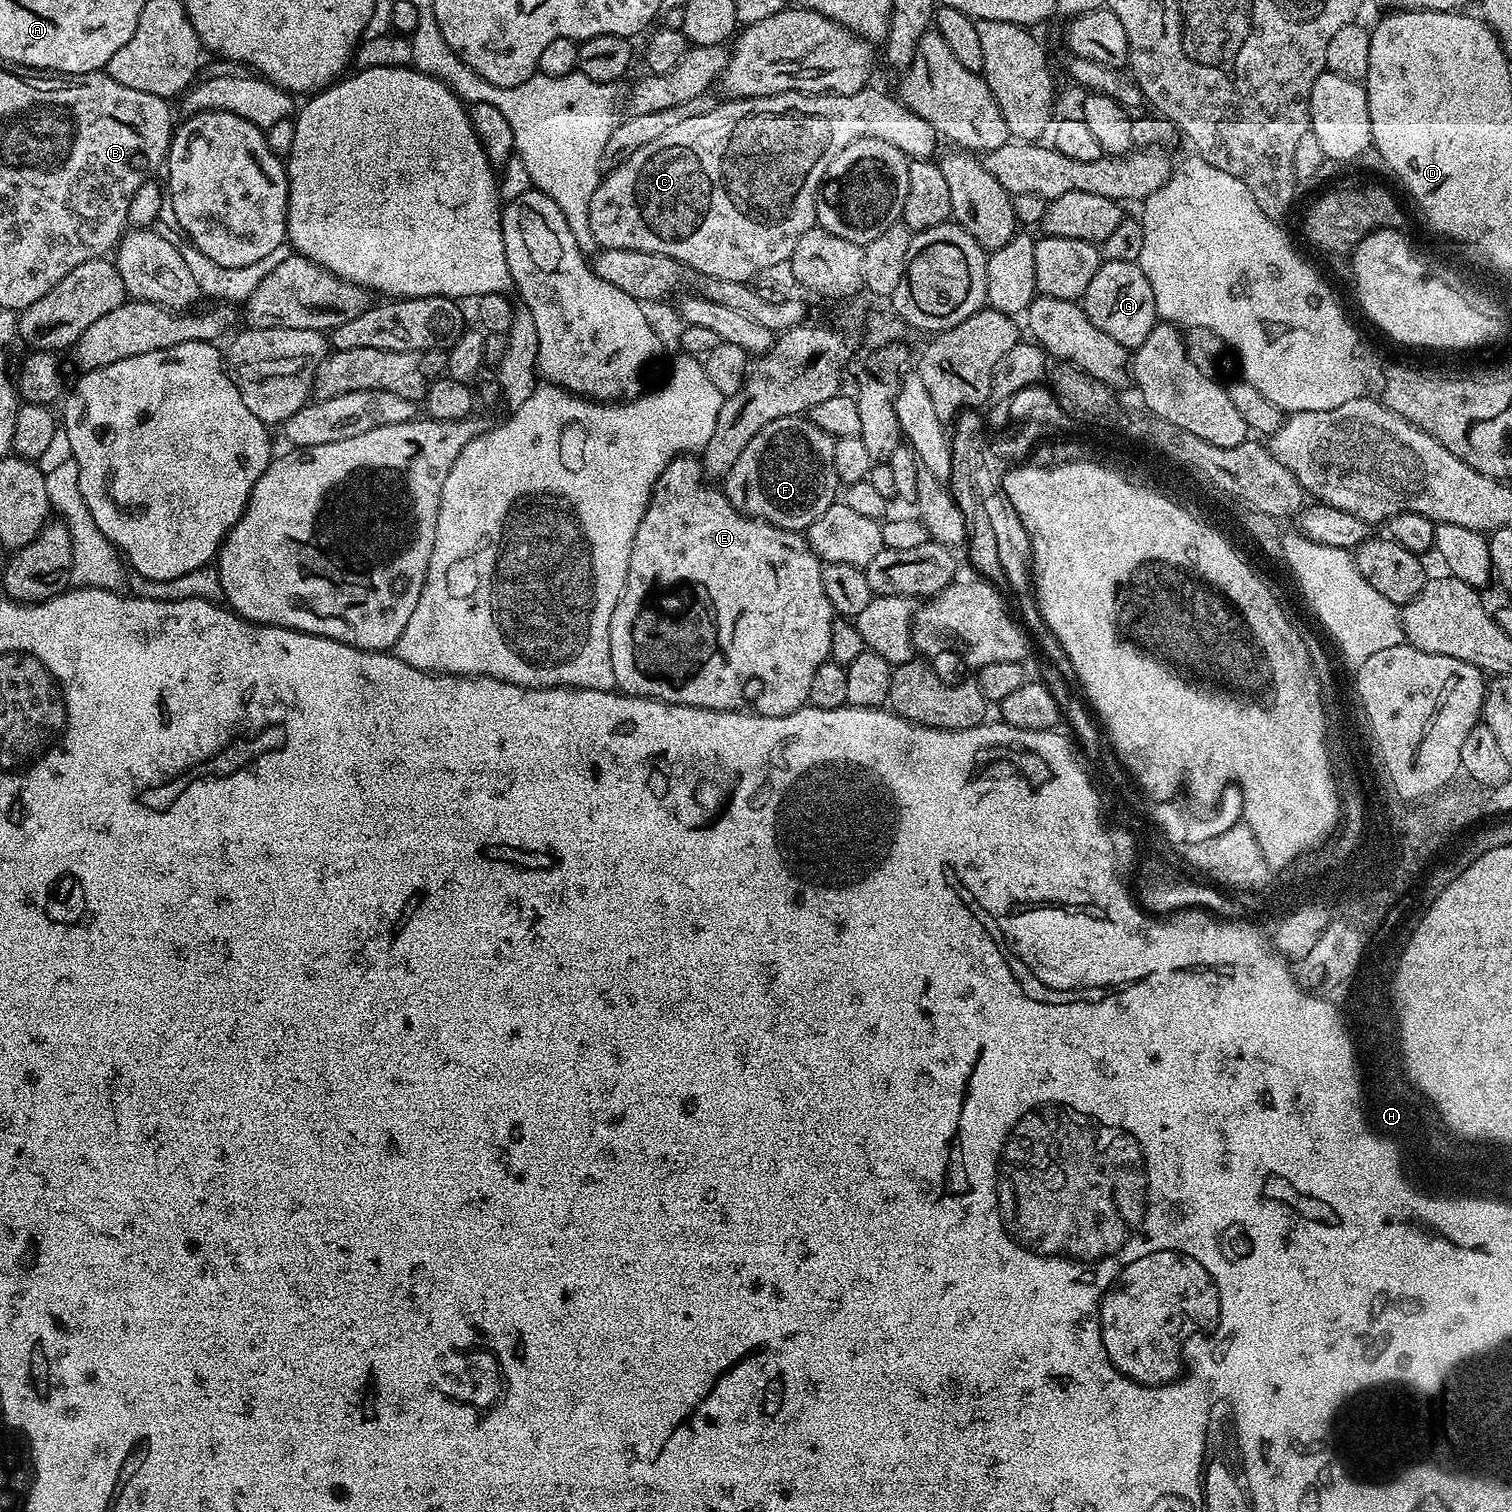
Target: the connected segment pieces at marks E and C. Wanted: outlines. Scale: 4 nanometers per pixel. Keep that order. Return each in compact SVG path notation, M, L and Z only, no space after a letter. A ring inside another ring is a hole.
M685 454L676 456L662 470L655 488L652 490L652 496L648 500L648 505L644 511L644 517L640 525L635 528L632 537L632 549L630 550L630 566L626 569L624 578L624 593L620 600L614 606L614 614L610 618L610 662L614 666L614 678L616 679L616 688L623 692L625 696L645 696L649 700L661 700L671 704L681 704L682 706L694 706L695 708L709 708L719 712L738 712L741 710L751 710L760 716L785 716L791 712L796 712L799 708L808 704L808 695L810 694L810 681L814 678L814 670L822 666L824 661L829 659L830 650L830 626L834 619L834 613L830 606L830 598L826 598L826 590L822 590L822 561L808 547L808 541L799 532L791 532L785 528L779 528L773 524L767 524L765 520L755 520L753 516L746 516L739 512L731 502L728 496L719 487L711 488L709 481L704 475L703 463L695 455Z
M875 86L863 88L858 94L849 96L833 96L831 94L813 94L811 92L783 92L777 96L750 96L747 98L728 98L717 103L714 110L706 114L698 114L698 118L686 118L679 126L674 126L667 134L654 138L654 142L646 142L642 150L634 150L630 158L626 158L617 168L611 169L601 179L590 198L590 230L593 241L601 249L617 248L618 250L644 251L646 254L666 255L684 264L693 273L713 276L718 279L729 279L730 282L752 282L759 272L772 268L775 264L791 261L794 246L798 246L798 238L806 234L806 230L817 227L816 195L820 192L820 183L824 180L824 171L850 142L863 136L877 136L902 150L904 155L914 160L926 160L933 155L938 134L918 114L914 114L907 104L895 95L887 96L879 92Z

